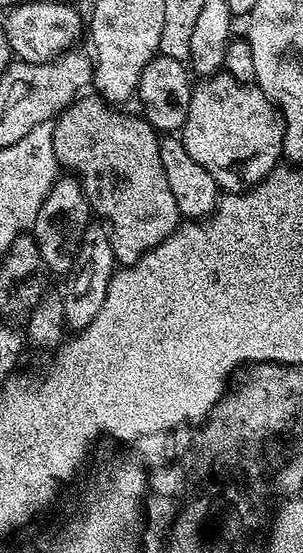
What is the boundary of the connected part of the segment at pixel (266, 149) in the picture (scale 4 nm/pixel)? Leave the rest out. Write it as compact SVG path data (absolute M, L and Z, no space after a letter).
M217 73L201 78L199 82L192 88L192 100L190 101L190 113L186 113L186 121L182 128L182 138L186 145L186 153L190 153L190 157L194 157L194 161L198 161L198 165L202 165L206 169L206 173L210 173L210 177L214 177L216 186L228 193L245 190L249 187L256 186L263 179L268 178L271 171L275 171L281 162L284 154L284 116L280 114L280 108L266 98L260 88L252 83L241 83L239 79L235 79L233 75L227 73Z

